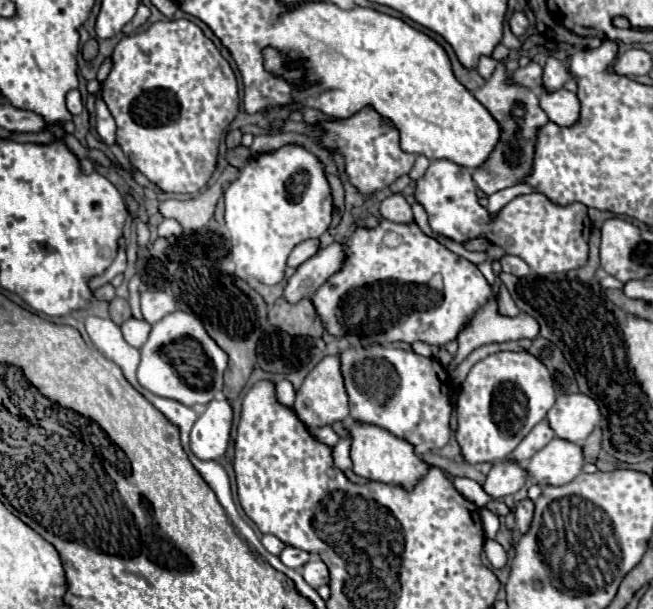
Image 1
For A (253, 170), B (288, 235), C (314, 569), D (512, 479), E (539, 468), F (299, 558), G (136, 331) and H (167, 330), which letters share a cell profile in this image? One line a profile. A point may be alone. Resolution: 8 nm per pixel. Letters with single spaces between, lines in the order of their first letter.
A B
C
D
E
F
G
H

